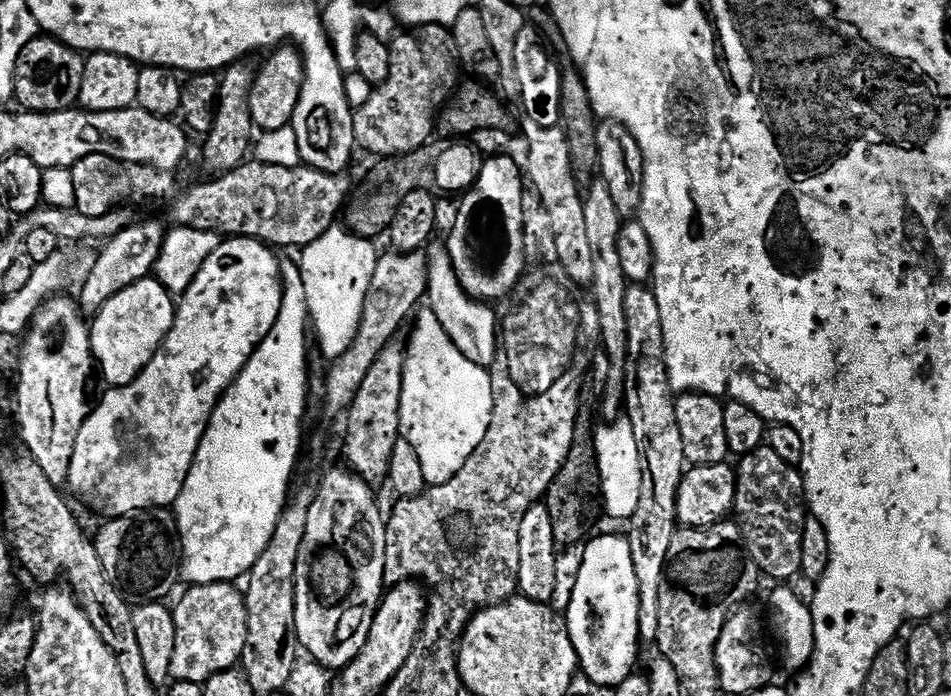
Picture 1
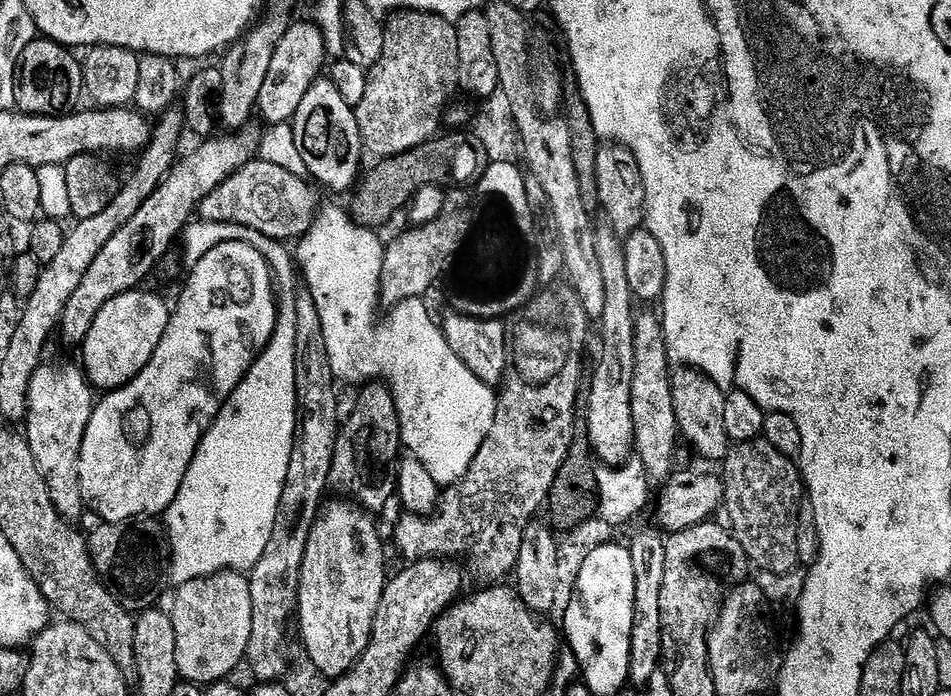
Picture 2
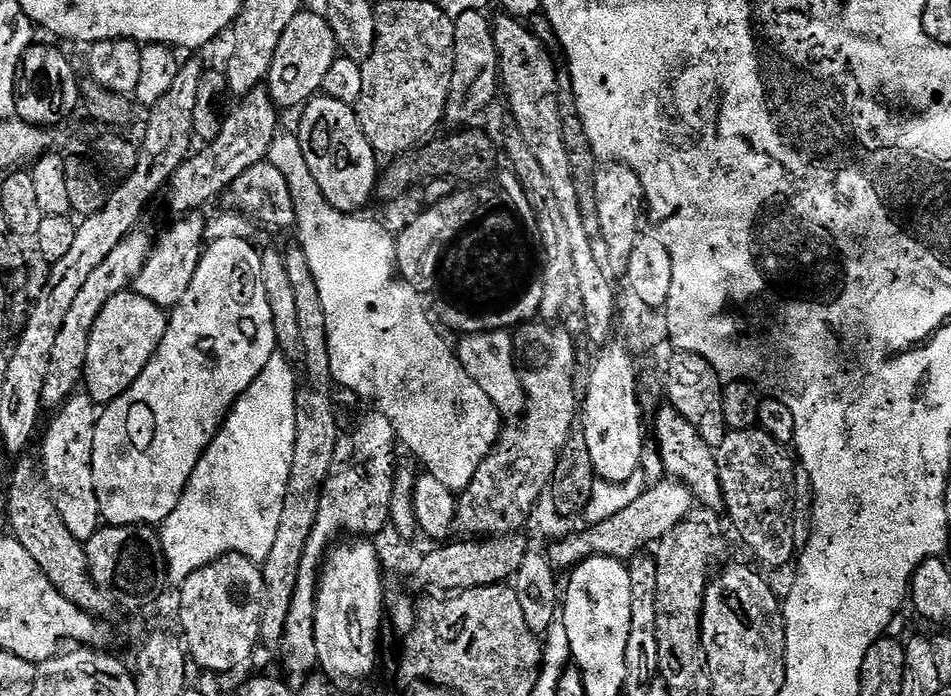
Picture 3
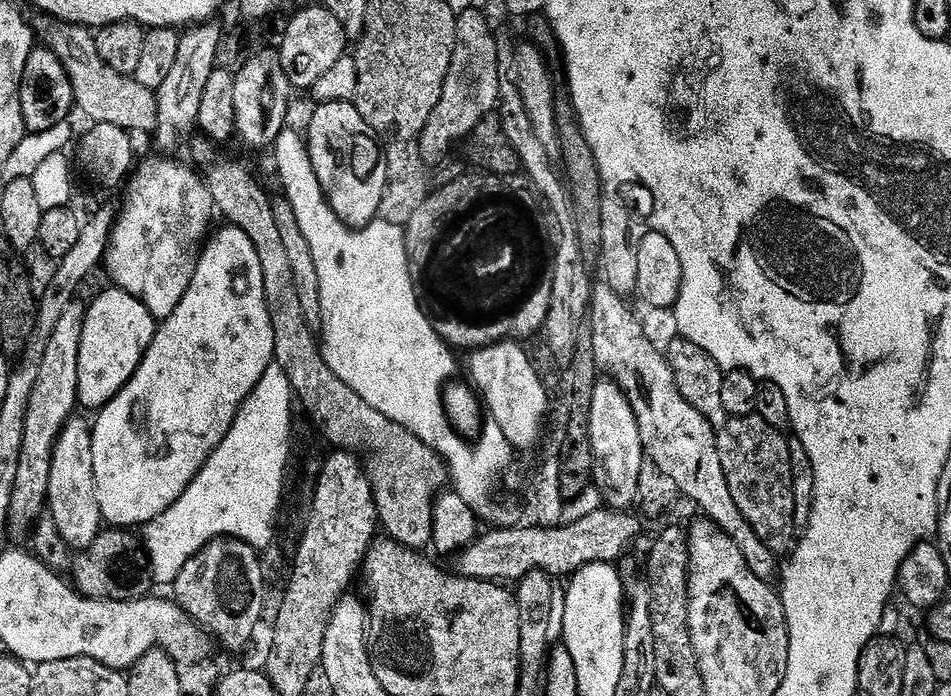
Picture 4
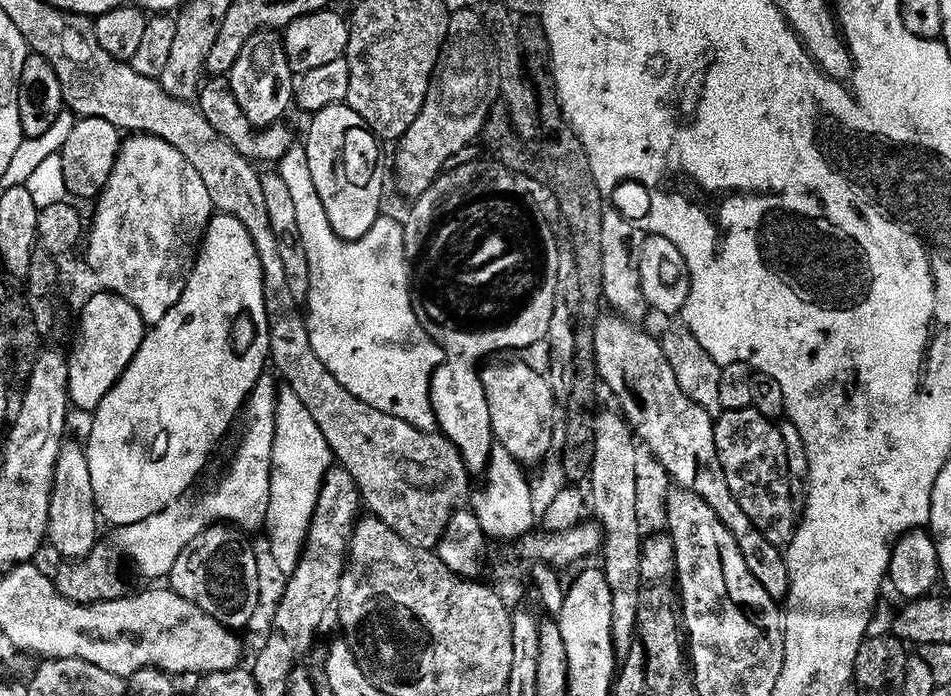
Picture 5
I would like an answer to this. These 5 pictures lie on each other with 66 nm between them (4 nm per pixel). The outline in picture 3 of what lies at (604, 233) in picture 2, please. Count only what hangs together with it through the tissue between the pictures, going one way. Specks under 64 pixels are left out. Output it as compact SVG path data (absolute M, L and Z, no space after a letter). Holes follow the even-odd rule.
M609 342L599 349L588 372L588 385L582 388L582 407L578 424L584 427L584 448L588 451L591 471L600 480L625 484L637 475L644 456L644 420L636 397L636 364L627 343Z

